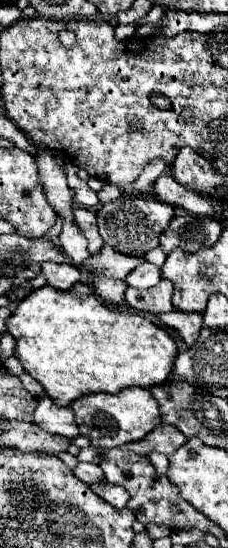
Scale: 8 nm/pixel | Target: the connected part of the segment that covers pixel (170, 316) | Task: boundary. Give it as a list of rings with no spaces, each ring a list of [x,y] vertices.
[[[182,311],[160,313],[160,321],[166,327],[176,329],[188,347],[192,347],[198,341],[198,333],[202,329],[202,315],[200,313],[182,313]]]

